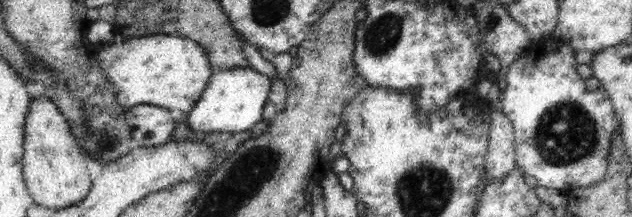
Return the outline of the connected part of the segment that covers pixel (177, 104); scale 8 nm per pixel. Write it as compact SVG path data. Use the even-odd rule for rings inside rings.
M148 35L119 38L98 46L96 57L106 77L112 81L116 101L124 108L152 104L186 115L200 100L214 73L206 51L195 40L176 35Z

